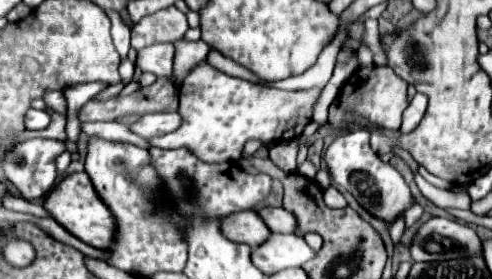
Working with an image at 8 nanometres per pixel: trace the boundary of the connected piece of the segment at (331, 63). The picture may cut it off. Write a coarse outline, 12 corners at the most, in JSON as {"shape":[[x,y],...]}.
{"shape":[[349,23],[319,61],[297,77],[267,83],[285,91],[323,89],[333,75],[337,53],[349,37]]}

